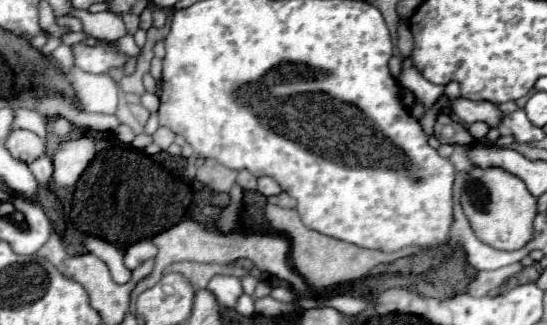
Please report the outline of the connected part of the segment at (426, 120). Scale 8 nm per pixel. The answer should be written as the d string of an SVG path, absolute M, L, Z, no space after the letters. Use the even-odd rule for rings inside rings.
M435 106L435 108L429 108L429 110L425 112L425 116L421 118L421 128L423 128L423 132L425 132L427 136L431 136L433 124L435 124L435 118L437 118L439 112L441 112L441 106Z

